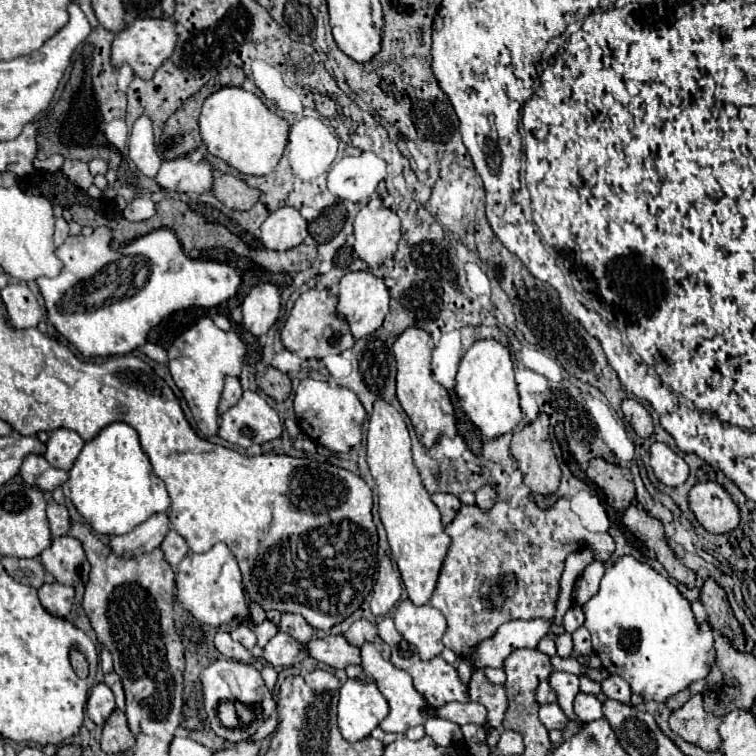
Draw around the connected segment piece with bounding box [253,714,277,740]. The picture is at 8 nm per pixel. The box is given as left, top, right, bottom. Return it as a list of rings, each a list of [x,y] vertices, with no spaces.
[[[273,714],[271,718],[267,718],[267,720],[257,728],[257,732],[253,734],[253,738],[255,738],[255,740],[263,740],[265,736],[273,734],[273,730],[277,730],[277,714]]]

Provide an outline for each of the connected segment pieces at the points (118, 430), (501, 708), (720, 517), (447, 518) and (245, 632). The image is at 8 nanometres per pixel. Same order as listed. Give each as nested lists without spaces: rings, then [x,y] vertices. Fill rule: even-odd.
[[[111,422],[93,440],[85,442],[69,480],[63,484],[65,496],[75,504],[77,512],[91,524],[97,534],[127,534],[151,514],[165,512],[171,498],[165,482],[155,476],[147,454],[141,450],[137,430],[127,422]]]
[[[473,668],[469,680],[469,698],[473,702],[481,702],[487,708],[487,722],[495,728],[501,728],[505,720],[505,710],[509,708],[509,700],[503,684],[493,684],[485,676],[483,668]]]
[[[717,480],[697,482],[689,492],[689,506],[701,526],[713,534],[727,534],[741,520],[739,506]]]
[[[439,492],[439,494],[433,494],[431,496],[431,500],[437,504],[437,508],[441,510],[441,520],[443,520],[443,524],[447,526],[447,524],[451,524],[453,522],[453,518],[457,516],[457,510],[461,508],[461,502],[459,502],[459,498],[455,496],[455,494],[447,494],[447,492]]]
[[[243,624],[237,626],[237,628],[233,628],[229,634],[231,634],[233,640],[241,642],[241,644],[243,644],[245,648],[249,648],[249,650],[255,646],[255,634],[253,634],[247,626],[243,626]]]

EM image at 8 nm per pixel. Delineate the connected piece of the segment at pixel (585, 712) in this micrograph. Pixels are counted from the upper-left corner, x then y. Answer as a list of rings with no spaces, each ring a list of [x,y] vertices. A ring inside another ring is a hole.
[[[579,692],[575,696],[575,714],[579,716],[581,722],[593,722],[593,720],[599,720],[603,716],[603,704],[597,700],[597,696],[593,694],[585,694],[585,692]]]

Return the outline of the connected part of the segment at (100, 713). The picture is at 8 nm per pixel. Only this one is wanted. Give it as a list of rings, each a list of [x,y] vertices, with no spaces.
[[[105,684],[93,686],[89,700],[87,700],[89,718],[95,724],[103,724],[113,710],[115,710],[115,698],[113,698],[113,692],[109,690],[109,686],[105,686]]]

